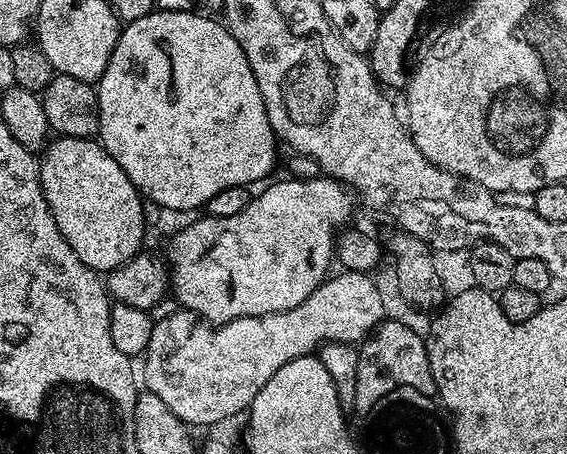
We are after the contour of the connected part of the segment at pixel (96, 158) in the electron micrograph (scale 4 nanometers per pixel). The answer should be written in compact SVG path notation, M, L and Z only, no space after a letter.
M55 138L41 152L38 176L48 209L52 209L52 217L56 217L58 232L76 249L76 257L80 257L84 265L99 273L109 273L143 250L144 200L136 185L128 181L128 173L116 165L97 138Z

